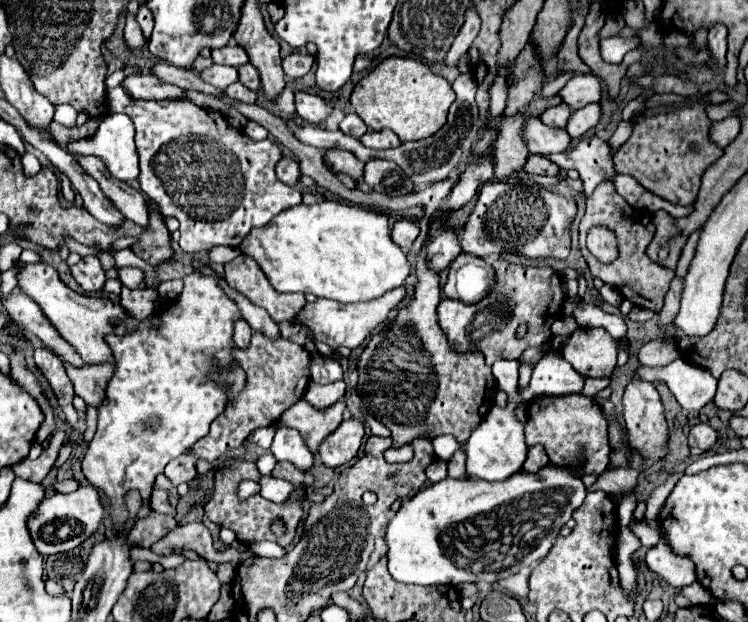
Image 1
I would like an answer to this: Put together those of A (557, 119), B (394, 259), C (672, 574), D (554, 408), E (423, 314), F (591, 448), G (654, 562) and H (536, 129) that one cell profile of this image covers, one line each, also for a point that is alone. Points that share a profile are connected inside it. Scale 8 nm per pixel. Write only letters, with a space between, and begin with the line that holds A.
A
B
C G
D F
E
H

